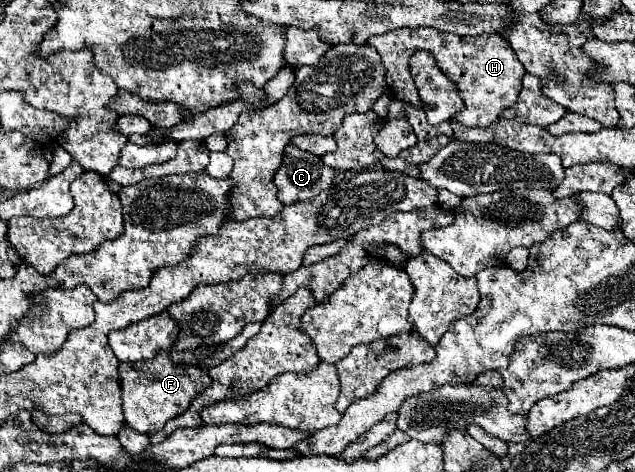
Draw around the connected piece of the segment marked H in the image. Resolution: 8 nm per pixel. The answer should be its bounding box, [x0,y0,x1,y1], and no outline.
[367,27,525,127]

